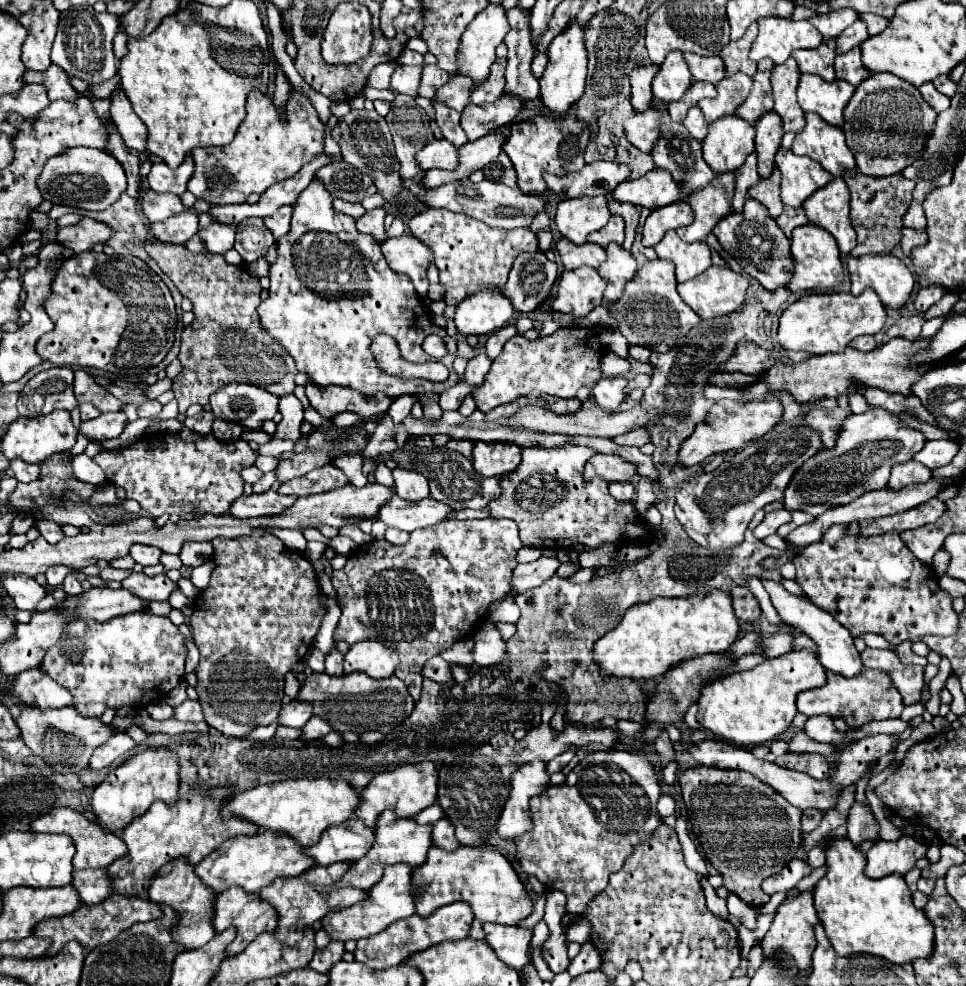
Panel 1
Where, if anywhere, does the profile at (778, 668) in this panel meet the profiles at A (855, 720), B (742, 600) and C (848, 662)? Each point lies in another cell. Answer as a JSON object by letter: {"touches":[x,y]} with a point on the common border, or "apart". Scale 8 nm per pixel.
{"A":{"touches":[810,689]},"B":"apart","C":{"touches":[820,662]}}

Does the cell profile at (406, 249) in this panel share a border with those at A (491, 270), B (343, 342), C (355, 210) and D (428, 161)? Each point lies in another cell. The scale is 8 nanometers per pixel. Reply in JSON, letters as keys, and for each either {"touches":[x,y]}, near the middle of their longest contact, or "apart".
{"A":{"touches":[423,244]},"B":{"touches":[400,273]},"C":"apart","D":"apart"}

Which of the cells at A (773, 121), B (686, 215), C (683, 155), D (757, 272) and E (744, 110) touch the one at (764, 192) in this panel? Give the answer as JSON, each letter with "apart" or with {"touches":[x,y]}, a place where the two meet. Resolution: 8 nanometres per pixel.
{"A":{"touches":[770,174]},"B":"apart","C":"apart","D":{"touches":[762,204]},"E":"apart"}

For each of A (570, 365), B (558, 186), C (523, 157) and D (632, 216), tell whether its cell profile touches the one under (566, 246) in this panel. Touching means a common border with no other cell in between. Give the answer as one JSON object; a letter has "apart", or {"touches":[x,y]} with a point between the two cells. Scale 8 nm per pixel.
{"A":"apart","B":"apart","C":"apart","D":"apart"}

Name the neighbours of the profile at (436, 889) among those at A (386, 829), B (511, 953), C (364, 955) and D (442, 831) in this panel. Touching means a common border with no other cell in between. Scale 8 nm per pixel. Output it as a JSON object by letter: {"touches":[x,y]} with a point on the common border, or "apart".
{"A":{"touches":[425,859]},"B":{"touches":[501,923]},"C":{"touches":[449,904]},"D":{"touches":[445,848]}}

